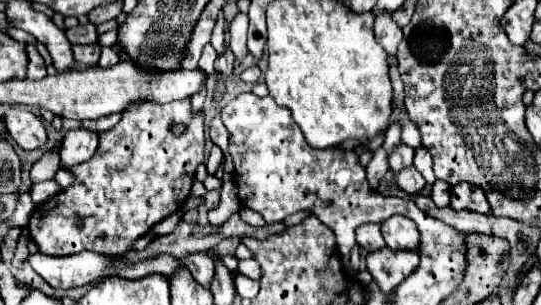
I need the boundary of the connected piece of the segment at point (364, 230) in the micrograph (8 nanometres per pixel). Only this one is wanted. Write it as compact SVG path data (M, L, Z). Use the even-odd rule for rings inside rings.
M366 223L366 225L360 225L360 227L356 229L356 243L358 243L360 247L364 247L368 253L386 247L378 223Z

